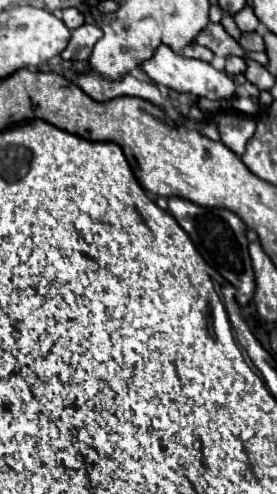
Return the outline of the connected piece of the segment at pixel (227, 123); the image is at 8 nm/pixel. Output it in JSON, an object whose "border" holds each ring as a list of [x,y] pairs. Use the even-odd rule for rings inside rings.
{"border":[[[232,111],[230,115],[226,115],[226,113],[210,115],[210,121],[218,127],[222,143],[230,151],[234,151],[238,157],[242,157],[242,153],[246,151],[248,139],[256,131],[256,121],[244,113],[238,113],[238,111]]]}

